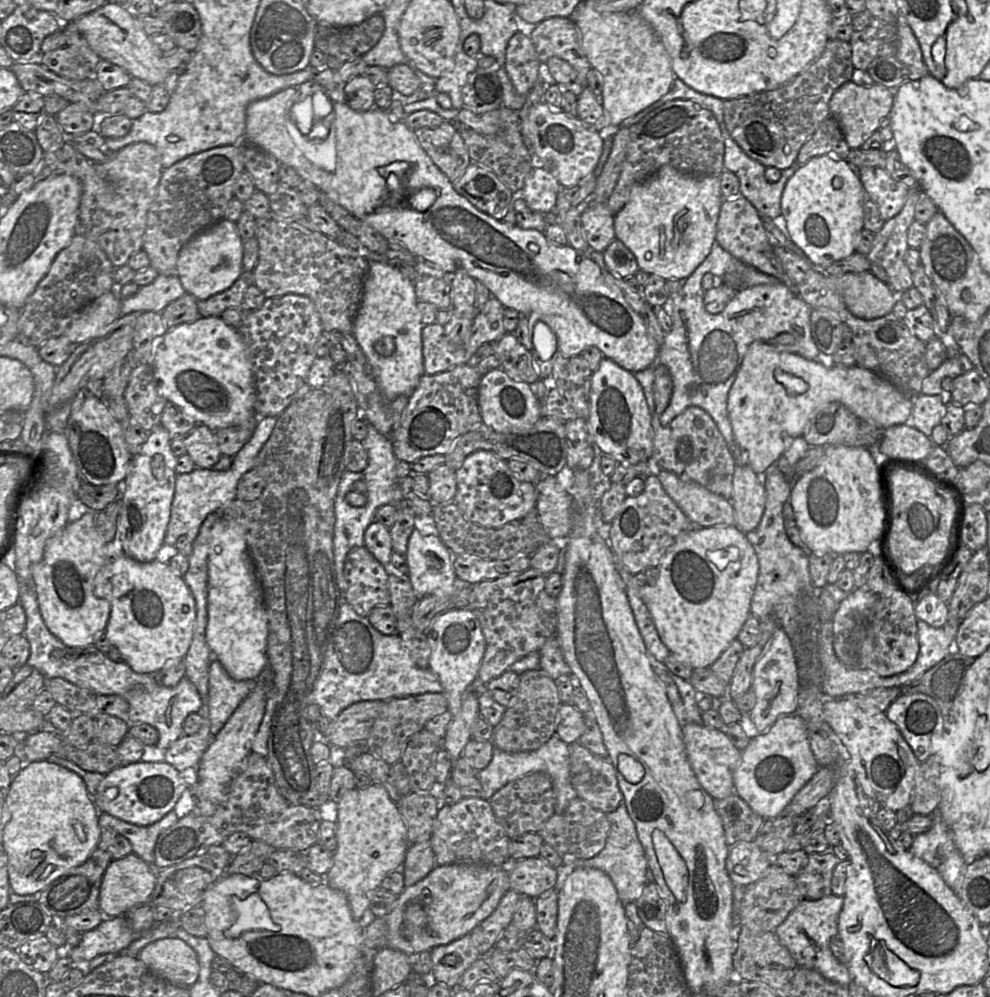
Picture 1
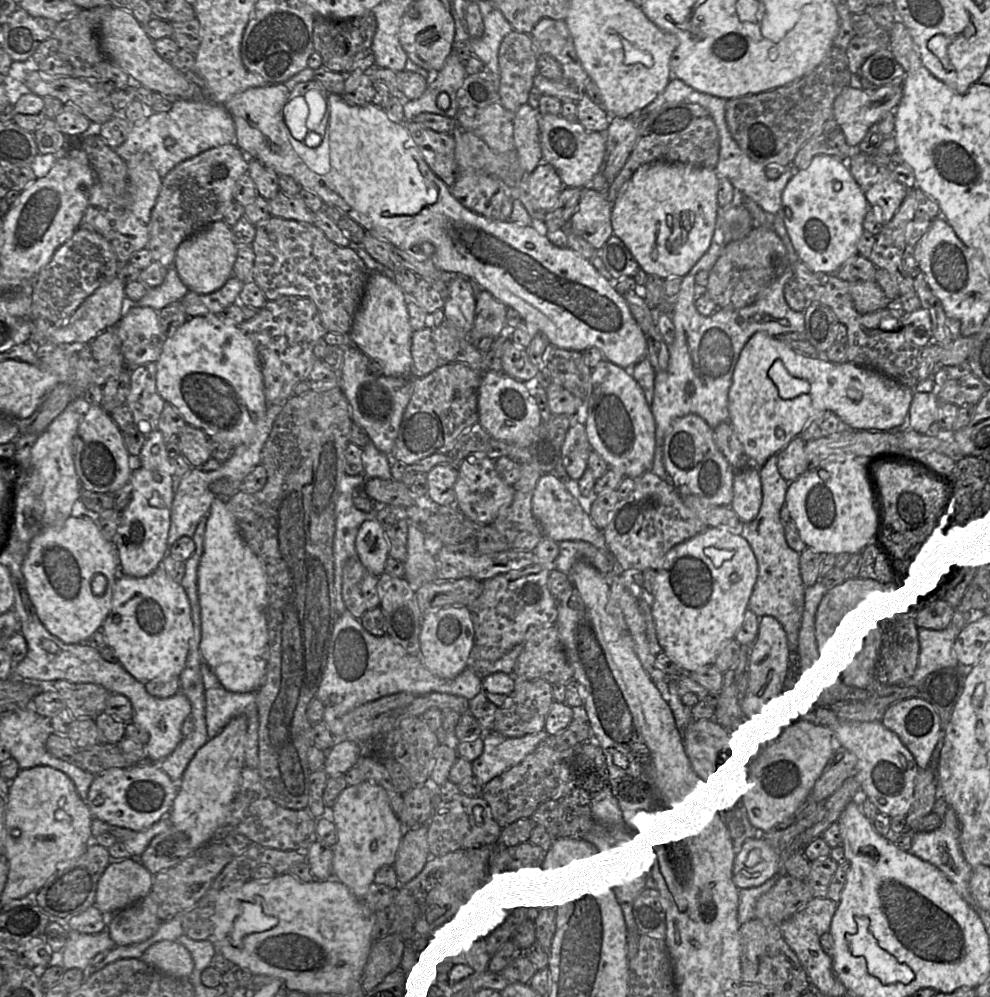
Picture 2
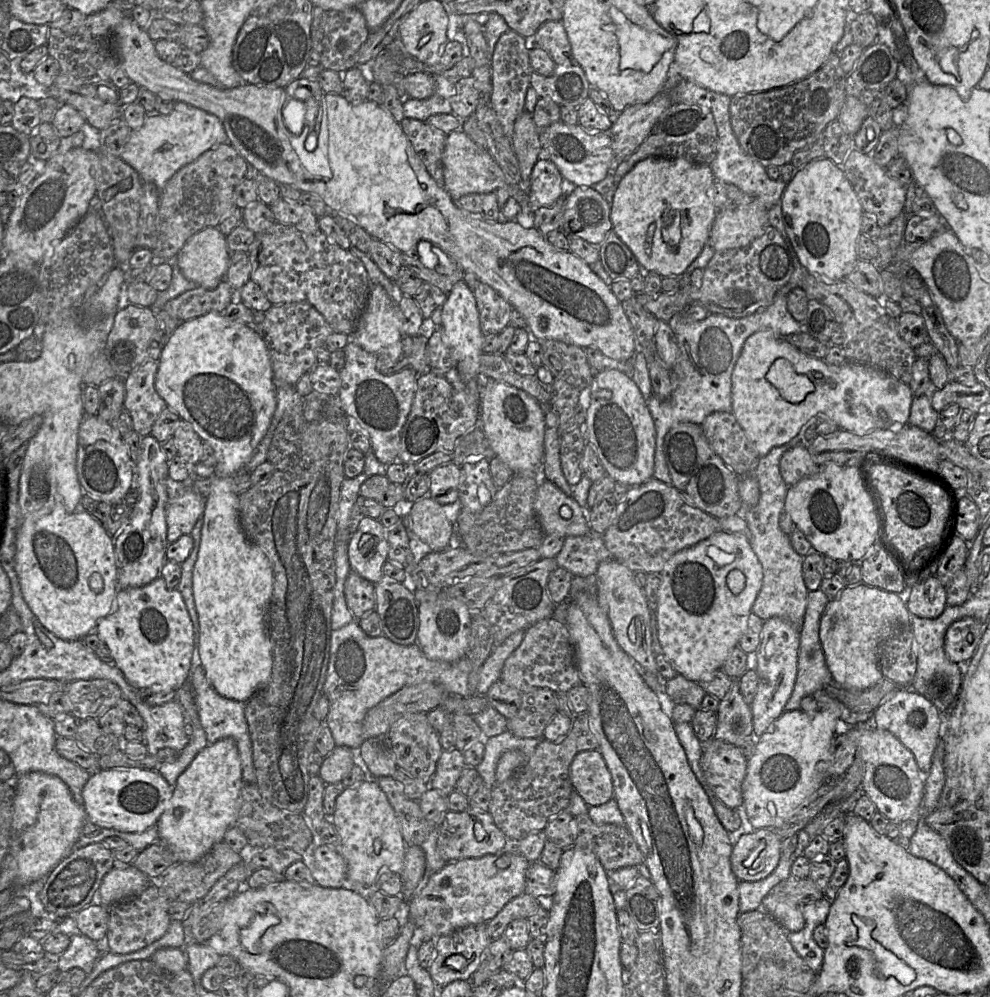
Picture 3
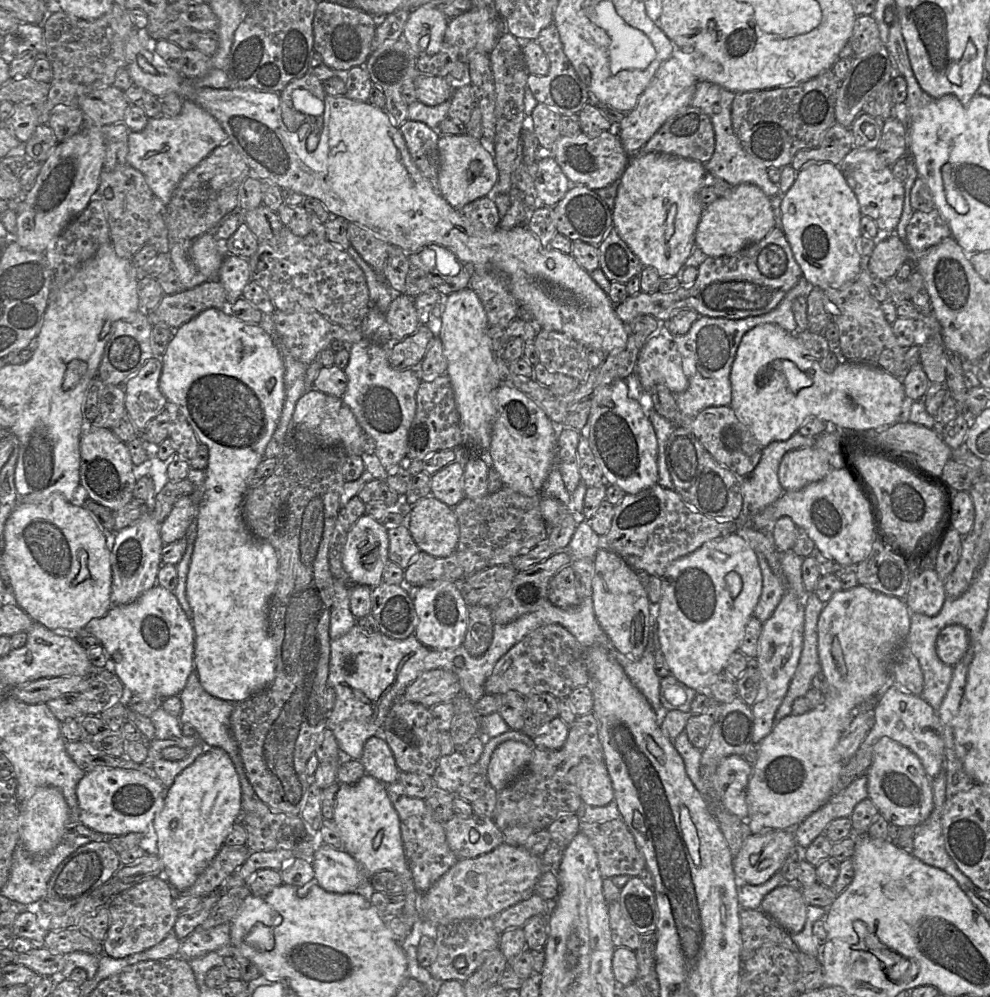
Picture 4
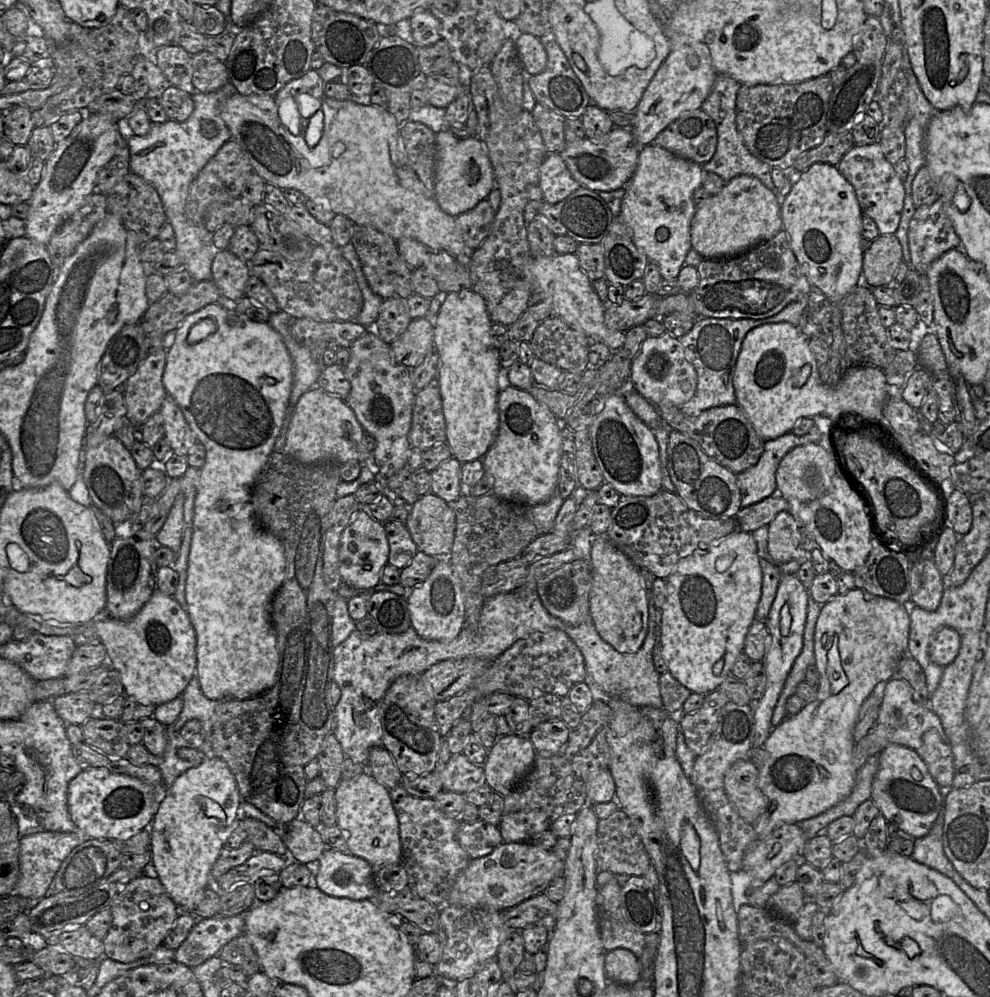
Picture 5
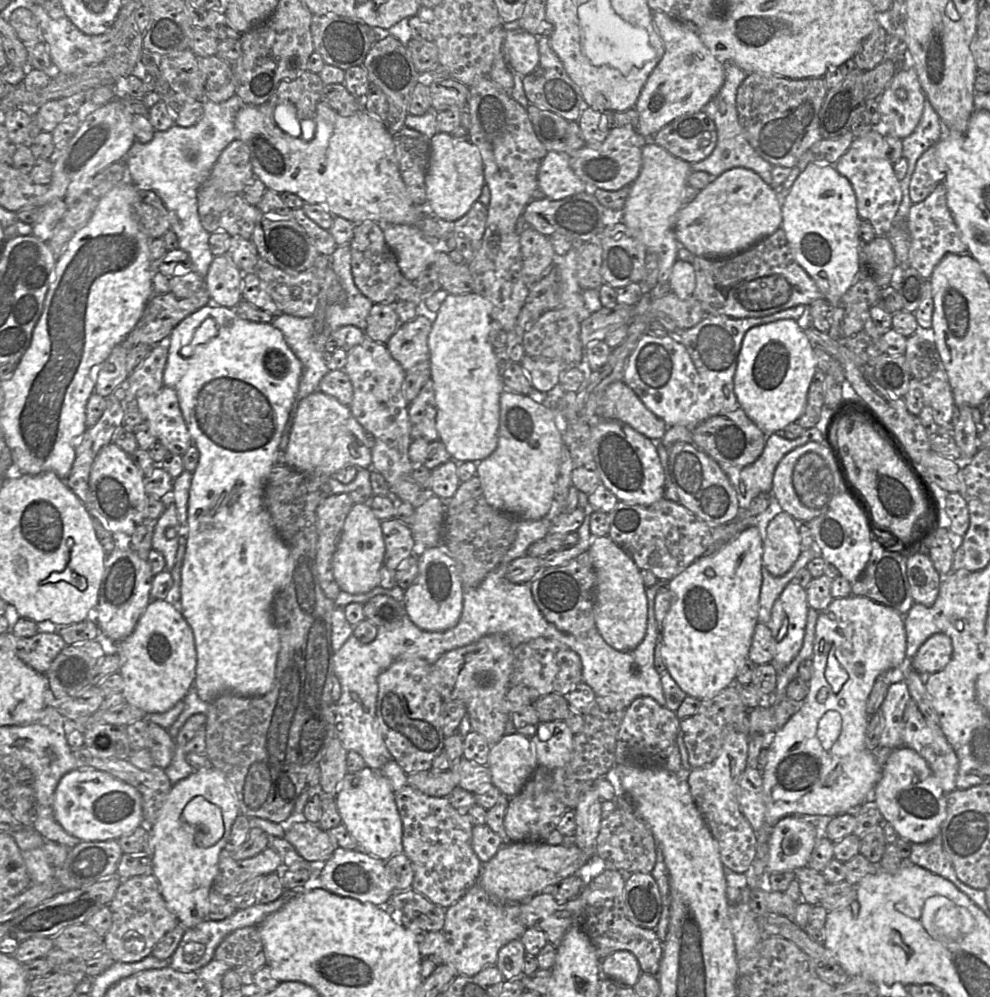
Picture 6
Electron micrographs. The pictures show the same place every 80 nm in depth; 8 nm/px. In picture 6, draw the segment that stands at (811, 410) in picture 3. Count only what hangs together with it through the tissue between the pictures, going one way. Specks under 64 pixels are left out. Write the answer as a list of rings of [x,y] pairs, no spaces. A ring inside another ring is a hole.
[[[780,319],[749,329],[742,342],[734,375],[734,392],[739,406],[765,433],[780,433],[799,419],[817,371],[811,341],[793,319]]]

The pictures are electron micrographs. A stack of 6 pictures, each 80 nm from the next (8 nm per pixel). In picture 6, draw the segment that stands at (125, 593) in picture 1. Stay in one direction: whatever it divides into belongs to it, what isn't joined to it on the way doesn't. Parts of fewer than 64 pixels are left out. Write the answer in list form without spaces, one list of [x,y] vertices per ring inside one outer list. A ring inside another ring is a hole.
[[[152,599],[137,622],[133,632],[118,643],[113,643],[120,658],[119,673],[124,681],[122,695],[126,703],[147,714],[164,713],[182,701],[194,686],[196,678],[196,649],[193,631],[182,613],[166,600]]]

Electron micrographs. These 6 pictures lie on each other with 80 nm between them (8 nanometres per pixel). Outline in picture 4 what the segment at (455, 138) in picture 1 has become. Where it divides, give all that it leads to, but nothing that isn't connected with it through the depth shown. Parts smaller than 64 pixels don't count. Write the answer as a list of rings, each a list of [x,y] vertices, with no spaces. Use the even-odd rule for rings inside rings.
[[[406,120],[399,127],[411,159],[421,174],[438,191],[440,134],[420,121]]]

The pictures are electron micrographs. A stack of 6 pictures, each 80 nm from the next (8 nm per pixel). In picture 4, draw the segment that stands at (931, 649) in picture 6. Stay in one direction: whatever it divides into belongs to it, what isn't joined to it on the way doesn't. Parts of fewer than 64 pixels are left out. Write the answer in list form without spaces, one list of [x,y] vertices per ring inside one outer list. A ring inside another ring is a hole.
[[[959,624],[944,627],[936,639],[936,653],[940,660],[955,666],[966,654],[970,640],[967,629]]]

